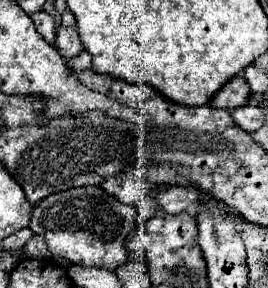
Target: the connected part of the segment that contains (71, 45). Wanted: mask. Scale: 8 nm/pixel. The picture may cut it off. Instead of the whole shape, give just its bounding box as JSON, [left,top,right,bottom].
[56,27,84,57]

